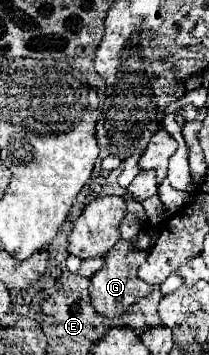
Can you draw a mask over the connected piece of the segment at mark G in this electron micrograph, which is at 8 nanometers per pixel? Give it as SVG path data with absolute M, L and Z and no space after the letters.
M118 240L108 250L104 260L106 260L106 264L90 280L90 298L92 298L92 306L98 310L98 314L104 314L108 318L118 318L134 302L138 302L140 298L144 298L152 292L152 286L146 284L144 280L140 280L138 274L136 274L140 264L146 260L146 252L134 250L130 240Z

